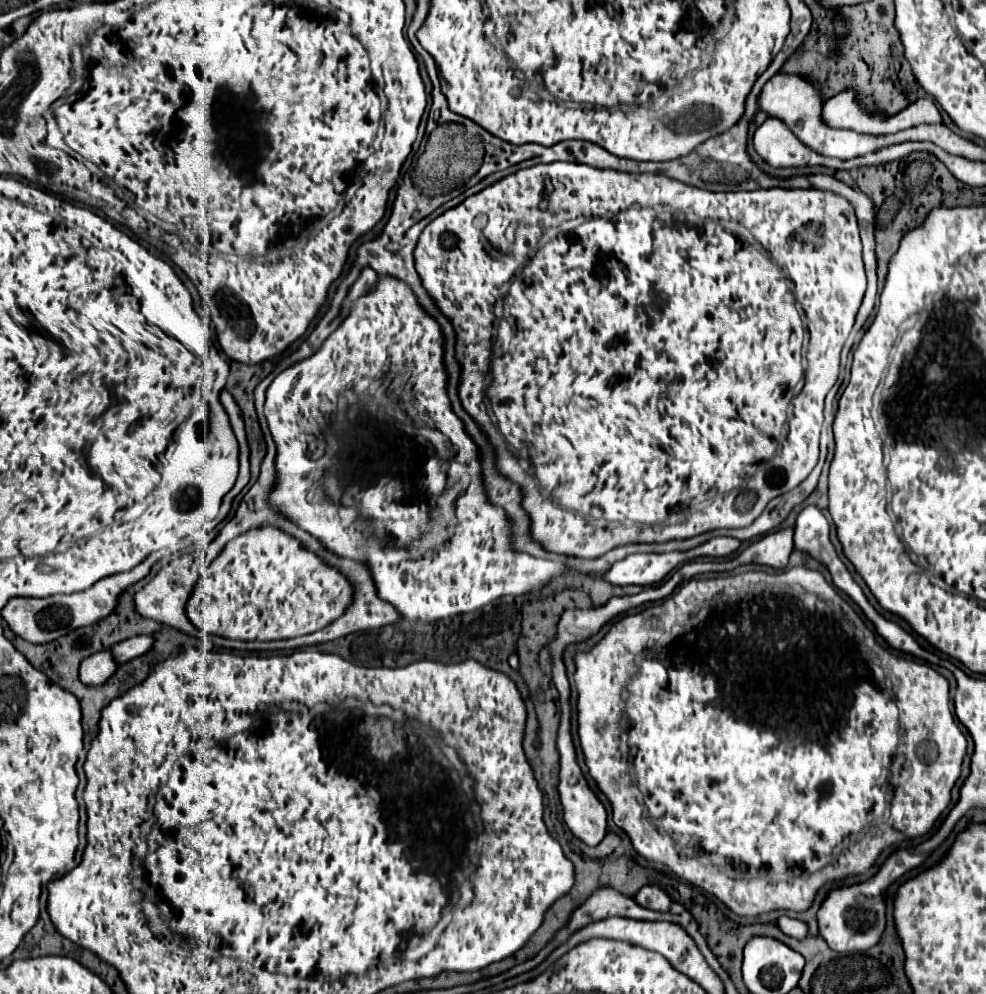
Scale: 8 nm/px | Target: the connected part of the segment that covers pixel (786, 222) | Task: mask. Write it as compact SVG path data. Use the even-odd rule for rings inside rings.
M747 102L747 110L745 110L745 114L743 114L743 118L741 118L741 120L739 120L739 122L737 122L737 124L735 124L735 126L731 126L731 130L727 130L727 132L723 132L723 134L719 134L719 136L713 136L713 138L709 138L709 140L707 140L707 142L703 142L703 144L701 144L701 146L699 146L699 148L695 148L695 150L693 150L693 152L691 152L691 154L687 154L687 156L683 156L683 158L677 158L677 160L667 160L667 162L637 162L637 160L625 160L625 158L619 158L619 156L613 156L613 154L609 154L609 152L607 152L607 150L603 150L603 148L601 148L601 146L597 146L597 144L591 144L591 142L583 142L583 140L567 140L567 150L571 150L571 158L575 158L575 162L579 162L579 164L569 164L569 162L551 162L551 164L537 164L537 166L531 166L531 168L527 168L527 170L519 170L519 172L515 172L515 174L511 174L511 176L505 176L505 178L503 178L503 180L499 180L499 182L495 182L495 184L491 184L491 186L487 186L487 188L485 188L485 190L481 190L481 192L477 192L477 194L475 194L475 196L471 196L471 198L467 198L467 200L465 200L465 202L461 202L461 204L459 204L459 206L455 206L455 208L451 208L451 210L447 210L447 212L443 212L443 214L441 214L441 216L439 216L439 218L435 218L435 220L433 220L433 222L431 222L431 224L429 224L429 226L427 226L427 228L425 228L425 230L423 230L423 232L421 232L421 238L419 238L419 244L417 244L417 248L415 248L415 268L417 268L417 272L419 272L419 276L421 276L421 280L423 280L423 286L425 286L425 288L427 288L427 292L429 292L429 294L431 294L431 296L433 296L433 298L435 298L435 302L437 302L437 306L439 306L439 308L441 308L441 310L443 310L443 312L445 312L445 314L447 314L447 316L449 316L449 318L451 318L451 322L453 322L453 326L455 326L455 332L457 332L457 360L459 360L459 362L461 362L461 368L463 368L463 376L461 376L461 377L460 377L460 382L459 382L459 388L458 388L458 393L459 393L459 397L460 397L460 400L461 400L461 403L462 403L462 405L463 405L463 407L464 407L464 409L465 409L465 410L466 410L466 411L467 411L467 412L468 412L468 413L469 413L469 414L470 414L470 415L471 415L471 416L472 416L472 417L473 417L473 418L475 418L475 420L477 420L477 422L479 422L479 424L481 424L481 428L483 428L483 430L485 430L485 432L487 432L487 434L489 434L489 438L491 438L491 442L493 442L493 446L495 446L495 448L497 448L497 464L499 464L499 468L497 468L497 466L491 466L491 468L489 468L489 470L483 470L483 478L485 478L485 490L487 490L487 498L491 498L491 502L493 502L493 504L497 504L497 506L501 506L501 508L505 508L505 510L507 510L507 512L509 512L509 514L513 514L513 516L515 516L515 514L517 514L517 516L525 516L525 514L527 514L527 512L529 512L529 516L531 516L531 522L533 522L533 524L531 524L531 532L533 532L533 538L535 538L535 540L539 540L539 542L541 542L541 544L543 544L543 546L545 546L545 550L549 550L549 552L557 552L557 554L567 554L567 556L577 556L577 558L573 558L573 564L571 564L571 566L573 566L573 568L575 568L575 570L577 570L577 572L579 572L579 570L581 570L581 572L605 572L605 570L609 570L609 568L611 568L611 562L617 562L617 560L623 560L623 558L625 558L625 556L629 556L629 554L633 554L633 552L673 552L673 550L689 550L689 548L695 548L695 546L699 546L699 544L703 544L703 542L707 542L707 540L709 540L709 538L713 538L713 536L735 536L735 538L739 538L739 540L751 540L751 538L755 538L755 536L761 536L761 534L767 534L767 532L771 532L771 530L775 530L775 528L777 528L777 526L779 526L779 524L781 524L781 522L783 522L783 520L785 520L785 518L787 518L787 516L789 516L789 512L791 512L791 510L793 510L793 506L797 506L797 504L801 504L801 502L803 502L803 500L805 500L805 498L807 498L807 496L809 496L809 494L811 494L811 492L813 492L813 490L815 490L815 486L817 486L817 480L819 480L819 474L821 474L821 468L823 468L823 460L821 460L821 462L819 462L819 464L817 464L817 458L819 458L819 434L821 434L821 429L822 429L822 426L823 426L823 402L825 402L825 396L827 396L827 392L829 392L829 390L831 390L831 388L833 388L833 384L835 384L835 380L837 380L837 376L839 376L839 354L841 354L841 348L843 348L843 344L845 344L845 340L847 340L847 336L849 336L849 332L851 332L851 328L853 328L853 336L851 336L851 340L849 340L849 342L847 342L847 346L845 346L845 354L843 354L843 356L847 356L847 352L849 352L849 348L851 348L851 346L853 346L853 338L855 338L855 334L857 334L857 332L859 332L859 330L861 330L861 328L863 328L863 324L865 324L865 322L867 322L867 318L869 318L869 314L871 314L871 312L873 312L873 308L875 308L875 300L877 300L877 274L875 274L875 270L877 270L877 260L875 260L875 236L873 236L873 232L875 232L875 212L873 212L873 202L871 202L871 200L869 200L869 198L867 198L867 196L865 196L865 194L861 194L861 192L857 192L857 190L853 190L853 188L849 188L849 186L845 186L845 184L843 184L843 182L839 182L839 180L835 180L835 178L829 178L829 176L825 176L825 180L823 180L823 182L825 182L825 184L823 184L823 186L825 186L825 190L829 190L829 192L825 192L825 190L817 190L817 188L813 188L813 184L811 184L811 180L809 180L809 178L805 178L805 176L797 176L797 178L789 178L789 180L777 180L777 178L769 178L769 176L767 176L767 174L763 174L763 172L761 172L761 170L759 170L759 168L757 168L757 166L755 166L755 164L753 164L753 162L751 162L751 160L749 160L749 156L747 156L747 150L745 150L745 148L747 148L747 126L749 126L749 120L751 120L751 118L753 118L753 114L755 114L755 104L753 104L753 102ZM547 176L549 176L549 178L551 178L551 182L553 182L553 192L551 192L551 194L547 194L547 192L545 192L545 178L547 178ZM545 196L547 196L547 210L541 210L541 208L539 208L539 204L541 204L541 202L543 202L543 200L545 200ZM571 210L575 210L575 212L573 212L573 216L581 216L581 217L585 217L585 216L587 216L587 218L586 218L586 221L587 221L587 222L586 222L586 221L585 221L585 222L583 222L583 223L582 223L582 224L581 224L581 226L579 226L579 228L577 228L577 230L574 230L574 229L560 229L560 230L561 230L561 231L560 231L560 232L561 232L561 234L559 234L559 236L557 236L557 238L555 238L555 240L551 240L551 242L549 242L549 244L547 244L547 246L543 246L543 248L541 248L541 250L537 250L537 254L535 254L535 258L531 258L531 260L529 260L529 254L531 254L531 250L533 250L533 248L535 248L535 246L537 246L537 242L539 242L539 238L541 238L541 234L543 234L543 230L545 230L545 228L549 228L549 226L553 226L553 224L559 224L559 222L561 222L561 220L563 220L563 216L571 216ZM813 226L821 226L821 230L819 230L819 236L817 236L817 232L815 232L815 228L813 228ZM509 228L513 228L513 240L507 240L507 236L505 236L505 234L507 234L507 230L509 230ZM483 238L487 238L487 240L489 240L489 242L491 242L491 244L495 244L495 246L499 246L499 248L503 248L503 250L505 250L505 248L507 248L507 250L509 250L509 252L511 252L511 256L503 256L503 258L501 258L501 260L495 260L495 258L491 258L491 254L489 254L489 252L487 252L487 250L485 250L485 244L483 244ZM519 268L523 268L523 272L521 272L521 276L519 276L519 278L517 278L517 280L515 280L515 284L513 284L513 290L509 290L509 292L507 292L507 294L505 294L505 300L503 300L503 302L505 302L505 314L503 314L503 320L501 320L501 322L499 322L499 326L497 326L497 338L495 338L495 344L493 344L493 360L491 360L491 354L492 354L492 339L491 339L491 338L492 338L492 336L493 336L493 334L494 334L494 324L495 324L495 314L493 314L493 306L495 306L495 302L497 302L497 300L499 300L499 292L501 292L501 286L503 286L503 284L505 284L505 282L507 282L507 280L509 280L509 278L513 278L513 274L515 274L515 272L517 272L517 270L519 270ZM785 272L787 272L787 274L789 274L789 278L791 278L791 282L793 282L793 284L795 284L795 292L793 292L793 294L791 294L791 292L789 292L789 286L787 286L787 280L785 280ZM796 300L797 300L797 302L799 302L799 304L801 304L801 306L803 306L803 310L805 310L805 316L807 316L807 332L809 332L809 346L807 346L807 347L803 347L803 340L804 340L804 336L805 336L805 327L804 327L804 323L803 323L803 321L802 321L802 319L801 319L801 317L800 317L800 314L799 314L799 312L798 312L798 311L797 311L797 308L796 308ZM489 362L491 362L491 372L493 372L493 382L491 382L491 384L489 384L489 388L487 388L487 398L489 398L489 404L491 404L491 412L493 412L493 416L495 416L495 418L497 418L497 425L495 425L495 421L494 421L494 420L493 420L493 418L492 418L492 417L491 417L491 413L490 413L490 412L489 412L489 410L488 410L488 407L487 407L487 405L485 405L485 403L484 403L484 398L485 398L485 392L484 392L484 390L485 390L485 388L486 388L486 387L487 387L487 378L483 378L483 374L487 374L487 370L489 370ZM567 388L581 388L581 392L579 392L579 394L577 394L577 396L573 396L573 394L571 394L571 396L569 396L569 394L565 394L565 392L569 392L569 390L567 390ZM503 436L505 436L505 438L507 438L507 442L509 442L509 444L511 444L511 446L515 446L515 448L517 448L517 450L519 450L519 452L521 452L521 456L523 456L523 465L521 465L521 464L519 464L519 458L518 458L518 457L515 457L515 454L514 454L514 452L511 452L511 448L509 448L509 446L507 446L507 442L506 442L506 440L505 440L505 438L504 438L504 437L503 437Z

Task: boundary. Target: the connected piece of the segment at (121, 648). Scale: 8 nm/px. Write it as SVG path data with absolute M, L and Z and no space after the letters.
M133 636L111 646L111 654L117 664L123 664L145 654L151 648L151 644L153 644L153 636Z

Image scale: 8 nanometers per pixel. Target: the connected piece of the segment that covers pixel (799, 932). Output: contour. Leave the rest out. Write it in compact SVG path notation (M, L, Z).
M781 916L777 920L777 926L787 934L787 936L793 936L797 940L803 940L809 932L807 924L805 922L799 922L799 920L793 920L793 918L787 918L787 916Z

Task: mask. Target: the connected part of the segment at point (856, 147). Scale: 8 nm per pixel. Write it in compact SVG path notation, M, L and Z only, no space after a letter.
M775 74L763 86L763 90L759 94L759 110L765 112L769 118L783 120L789 126L789 130L817 154L839 158L839 160L851 160L851 158L869 154L871 150L881 150L883 146L897 144L893 140L893 136L883 136L883 138L877 136L875 138L875 136L863 136L863 134L849 132L849 130L833 130L821 122L821 108L823 108L823 100L819 98L817 90L805 78L799 78L793 74Z

